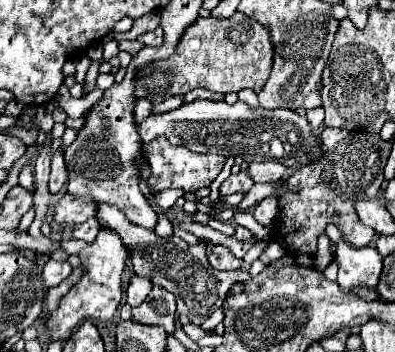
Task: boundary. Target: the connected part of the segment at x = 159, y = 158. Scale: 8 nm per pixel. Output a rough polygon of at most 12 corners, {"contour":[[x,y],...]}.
{"contour":[[163,136],[143,144],[155,190],[197,192],[227,160],[171,146]]}

